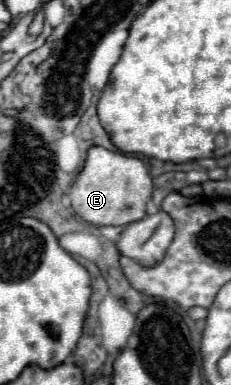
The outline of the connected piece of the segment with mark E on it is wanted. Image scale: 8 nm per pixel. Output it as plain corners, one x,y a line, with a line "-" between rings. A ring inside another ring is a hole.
92,146
88,150
86,164
76,176
68,196
72,200
72,210
84,222
92,226
126,226
144,218
150,194
152,178
140,158

